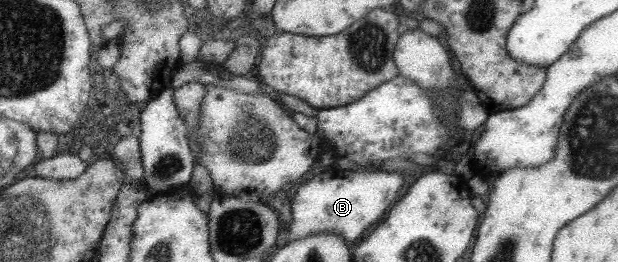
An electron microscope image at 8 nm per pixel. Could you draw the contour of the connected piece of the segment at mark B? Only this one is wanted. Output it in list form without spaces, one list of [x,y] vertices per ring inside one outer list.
[[[363,169],[362,173],[348,173],[344,177],[330,177],[330,173],[320,173],[306,181],[290,196],[290,219],[287,222],[288,241],[304,239],[315,233],[335,233],[345,243],[354,243],[364,231],[376,223],[398,197],[402,177],[398,172]]]

